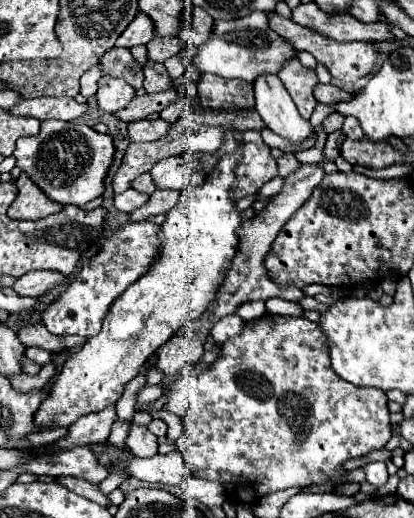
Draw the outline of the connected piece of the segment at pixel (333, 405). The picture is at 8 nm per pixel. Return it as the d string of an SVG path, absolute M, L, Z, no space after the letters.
M266 313L264 317L246 323L246 329L242 335L226 341L218 353L218 359L212 363L210 369L202 371L194 383L182 383L194 389L184 389L188 391L189 407L182 418L183 433L179 437L175 445L177 450L182 453L183 459L186 459L190 473L194 477L200 479L210 479L210 481L218 481L224 485L226 495L230 501L252 501L264 495L270 495L274 491L280 489L288 489L288 487L308 487L308 485L320 485L330 481L342 481L344 479L344 469L342 463L348 459L356 459L362 455L368 455L374 449L382 449L390 437L392 437L392 423L388 417L388 397L382 389L374 389L374 387L356 387L346 383L344 379L338 379L338 375L334 375L334 369L330 367L330 357L328 357L328 347L326 347L326 337L320 331L320 327L316 327L316 323L304 319L304 317L280 317L280 315L270 315Z

